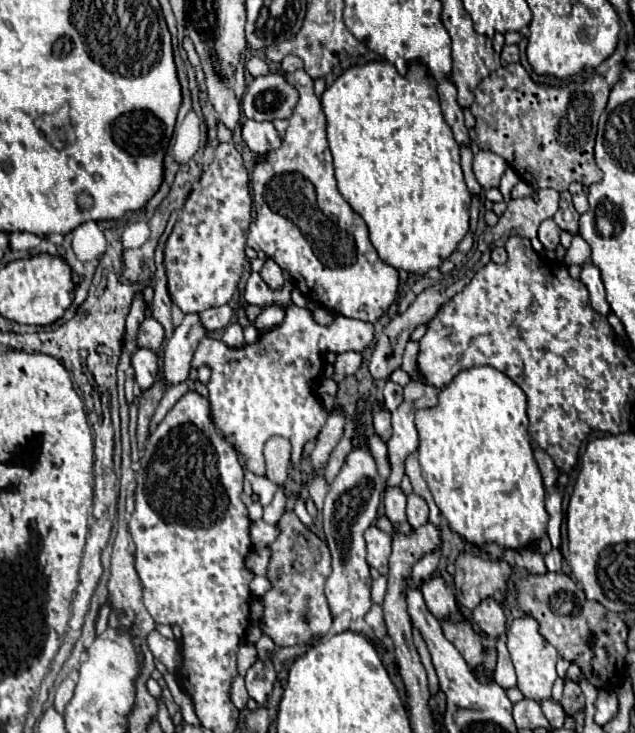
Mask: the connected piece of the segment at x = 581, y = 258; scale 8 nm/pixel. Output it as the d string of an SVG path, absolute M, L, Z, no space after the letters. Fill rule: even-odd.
M574 236L572 238L572 244L570 244L570 248L568 248L568 252L566 252L566 264L570 266L570 264L586 264L586 262L590 262L590 256L592 256L592 252L590 252L590 246L584 242L584 238L582 236Z

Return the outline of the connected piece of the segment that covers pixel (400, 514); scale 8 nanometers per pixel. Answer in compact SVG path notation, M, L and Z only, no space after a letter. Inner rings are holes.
M400 488L386 490L384 504L386 504L386 516L394 526L406 522L406 496L400 492Z

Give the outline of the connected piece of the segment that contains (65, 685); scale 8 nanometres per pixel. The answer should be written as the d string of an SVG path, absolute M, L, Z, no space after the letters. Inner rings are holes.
M66 678L66 680L58 686L58 690L56 690L56 698L54 698L54 708L56 708L58 714L64 714L68 702L72 700L74 686L76 686L76 684L74 684L70 678Z

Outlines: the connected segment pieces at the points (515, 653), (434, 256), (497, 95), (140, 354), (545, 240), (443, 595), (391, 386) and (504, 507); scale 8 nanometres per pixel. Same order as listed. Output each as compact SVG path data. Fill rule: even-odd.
M516 618L512 622L512 626L508 628L508 650L510 650L510 656L512 656L512 662L514 662L514 668L516 668L516 674L518 674L518 688L520 692L542 704L544 700L550 698L552 694L552 686L558 678L556 674L556 648L550 646L540 634L538 634L538 622L534 618Z
M370 62L370 64L364 64L364 66L348 68L342 76L338 76L338 80L330 88L326 88L326 92L322 94L320 102L322 102L322 112L324 112L326 124L328 124L326 126L326 134L328 134L328 144L330 144L332 158L334 158L338 190L346 198L346 202L352 206L352 210L356 214L360 214L362 220L366 222L368 232L370 232L370 242L374 244L378 256L384 262L388 262L392 268L396 268L396 270L402 268L402 270L412 272L412 274L426 274L430 268L438 268L442 264L442 260L446 260L456 250L458 242L468 232L470 192L466 188L464 174L462 174L462 168L460 168L460 146L452 138L450 126L444 122L434 80L428 78L422 68L412 68L406 76L400 76L398 70L392 64L388 64L388 62Z
M522 64L498 68L482 78L474 90L470 112L476 118L476 144L480 150L500 154L510 168L530 186L568 190L572 182L590 186L600 182L594 160L594 138L598 118L608 102L610 86L602 76L562 86L540 86L532 82Z
M136 348L132 354L132 368L136 372L136 382L144 390L154 382L154 376L158 372L158 358L152 350Z
M544 220L538 228L538 240L546 250L556 250L556 246L560 244L560 232L562 230L556 226L554 220Z
M432 576L430 580L422 582L422 594L428 610L438 618L444 620L450 612L456 610L456 600L454 600L454 590L446 582L444 576Z
M388 380L386 386L384 386L384 406L386 406L386 410L392 412L394 408L398 408L400 402L402 402L402 386Z
M478 366L460 372L438 394L438 406L416 412L416 428L420 434L418 460L428 488L448 520L452 532L470 544L498 544L506 550L520 550L546 536L548 512L544 508L546 490L542 474L536 466L526 418L526 394L506 374L492 366Z

